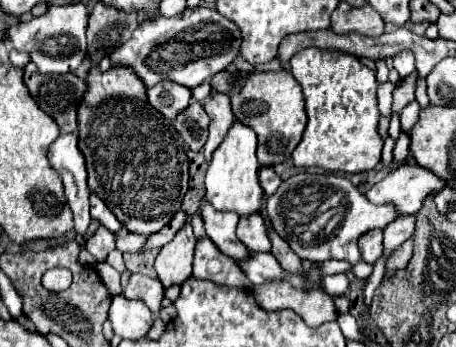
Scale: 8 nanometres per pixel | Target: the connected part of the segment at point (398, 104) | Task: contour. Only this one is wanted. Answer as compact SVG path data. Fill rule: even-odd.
M412 72L410 76L402 78L402 84L400 84L400 86L394 88L394 104L392 104L392 112L400 112L408 102L414 100L416 78L418 78L418 72Z

